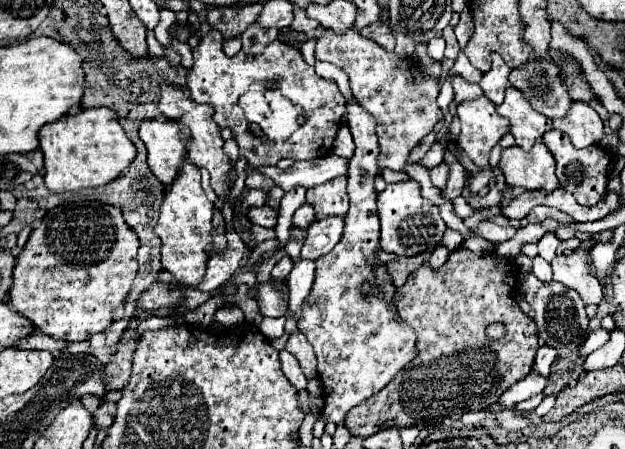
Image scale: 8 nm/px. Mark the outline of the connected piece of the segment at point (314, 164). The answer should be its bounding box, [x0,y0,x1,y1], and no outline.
[254,154,348,192]

